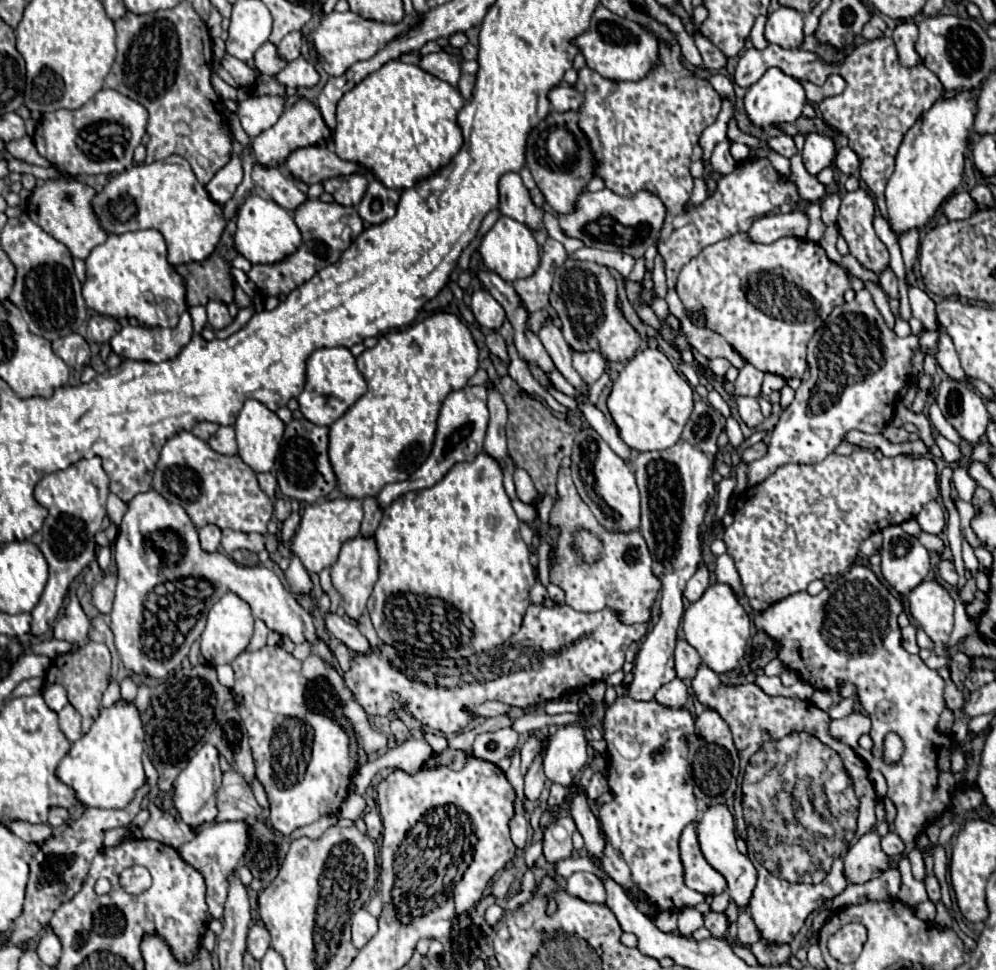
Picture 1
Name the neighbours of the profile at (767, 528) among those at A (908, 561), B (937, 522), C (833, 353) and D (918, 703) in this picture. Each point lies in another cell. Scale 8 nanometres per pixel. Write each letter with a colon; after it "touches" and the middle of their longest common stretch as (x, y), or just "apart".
A: touches (889, 525)
B: touches (925, 505)
C: touches (789, 463)
D: touches (780, 600)

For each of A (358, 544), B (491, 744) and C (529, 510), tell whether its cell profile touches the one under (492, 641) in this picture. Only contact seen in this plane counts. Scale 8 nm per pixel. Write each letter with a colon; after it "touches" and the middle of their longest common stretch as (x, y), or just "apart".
A: touches (378, 571)
B: apart
C: touches (514, 511)

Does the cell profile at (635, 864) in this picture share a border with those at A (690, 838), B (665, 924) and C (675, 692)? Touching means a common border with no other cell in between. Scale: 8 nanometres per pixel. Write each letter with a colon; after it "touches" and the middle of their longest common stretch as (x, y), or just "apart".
A: touches (683, 864)
B: touches (664, 910)
C: touches (668, 706)

